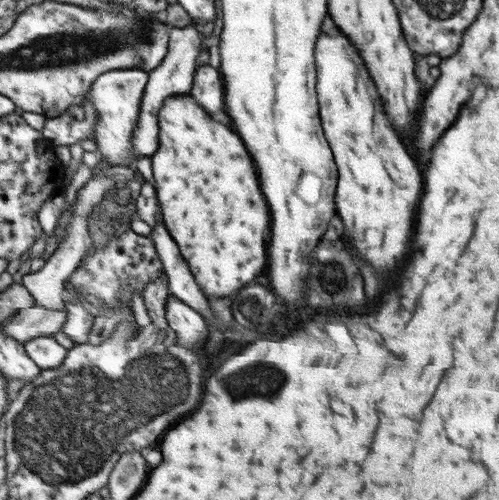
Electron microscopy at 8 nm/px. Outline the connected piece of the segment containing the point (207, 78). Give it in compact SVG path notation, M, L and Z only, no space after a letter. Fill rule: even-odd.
M200 65L193 74L190 96L202 106L207 113L219 113L223 105L224 91L221 89L219 73L210 65Z

